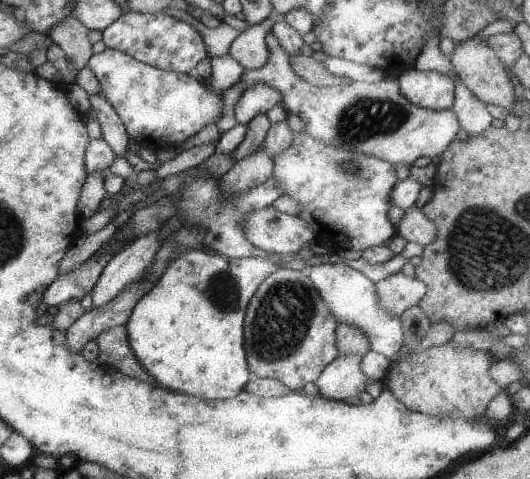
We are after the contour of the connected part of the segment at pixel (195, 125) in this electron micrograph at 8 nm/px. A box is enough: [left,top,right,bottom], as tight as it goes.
[87,47,244,151]

